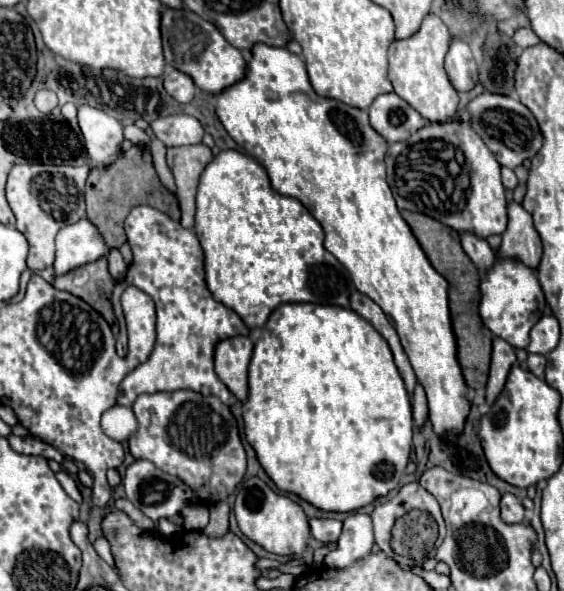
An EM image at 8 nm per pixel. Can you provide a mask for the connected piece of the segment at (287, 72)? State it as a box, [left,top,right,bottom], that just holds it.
[214,43,470,433]

